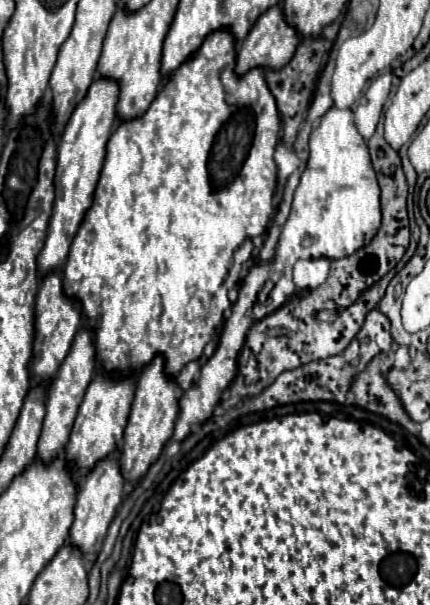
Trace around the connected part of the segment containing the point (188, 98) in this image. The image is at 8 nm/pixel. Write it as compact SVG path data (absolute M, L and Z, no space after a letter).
M219 30L205 38L203 46L185 60L163 84L157 98L149 106L149 110L131 122L121 122L107 144L107 156L101 170L101 178L95 188L93 204L85 214L83 224L71 244L69 258L63 266L63 290L69 298L81 304L85 328L93 332L95 348L97 348L97 364L101 370L121 370L121 374L137 374L155 356L163 356L165 374L177 378L179 372L189 364L203 356L205 346L213 340L215 330L223 324L225 312L231 308L229 290L237 286L243 264L251 258L255 244L253 238L265 234L267 220L271 216L273 190L275 190L275 160L273 152L277 146L279 134L279 112L275 106L275 98L265 84L265 76L261 68L249 70L243 78L235 76L235 40L229 32Z

